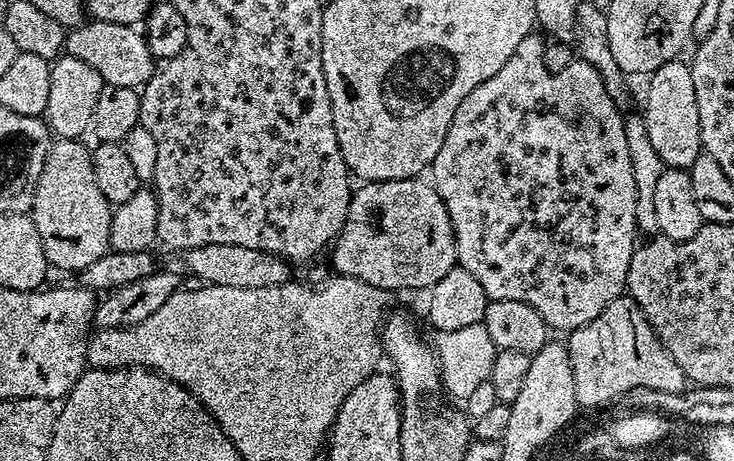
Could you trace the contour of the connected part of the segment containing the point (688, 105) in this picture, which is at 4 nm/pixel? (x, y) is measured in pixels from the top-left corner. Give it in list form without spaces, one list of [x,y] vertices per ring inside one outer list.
[[[676,59],[658,66],[658,70],[647,77],[648,97],[644,100],[643,131],[647,132],[658,158],[670,168],[692,167],[694,158],[702,154],[700,127],[698,126],[698,102],[694,98],[694,78],[691,67]]]

